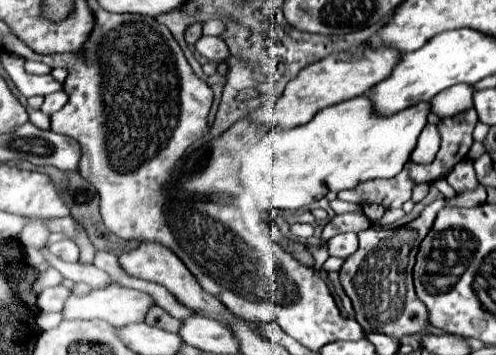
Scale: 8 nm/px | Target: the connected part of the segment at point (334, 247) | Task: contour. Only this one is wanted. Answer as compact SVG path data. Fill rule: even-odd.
M340 234L328 242L330 256L346 260L350 254L358 250L358 234Z

